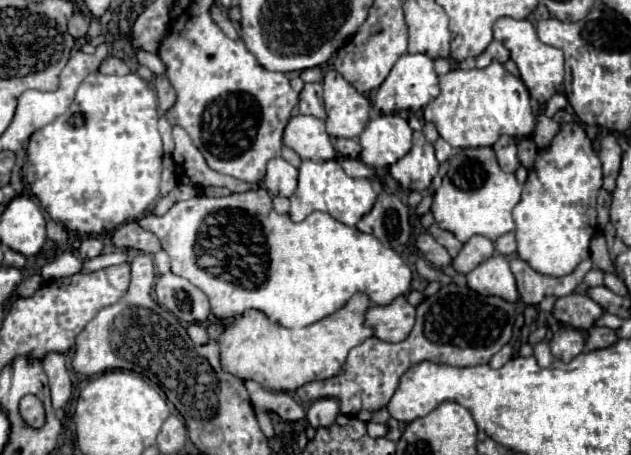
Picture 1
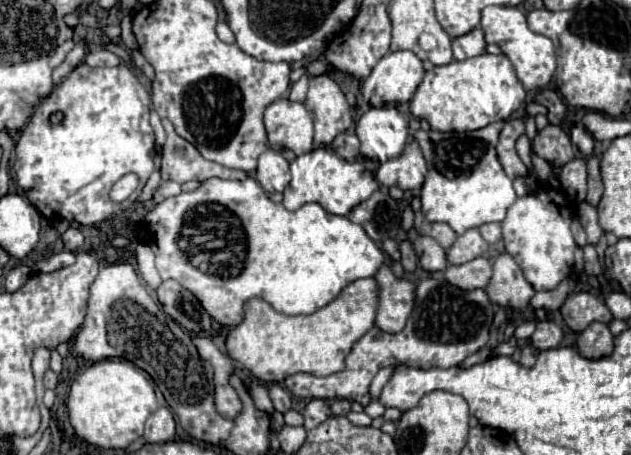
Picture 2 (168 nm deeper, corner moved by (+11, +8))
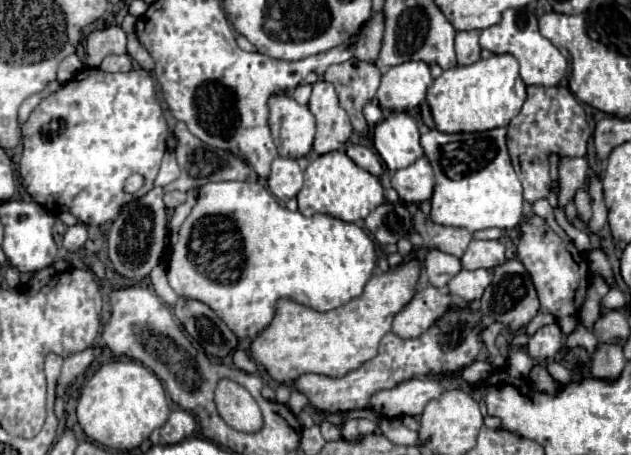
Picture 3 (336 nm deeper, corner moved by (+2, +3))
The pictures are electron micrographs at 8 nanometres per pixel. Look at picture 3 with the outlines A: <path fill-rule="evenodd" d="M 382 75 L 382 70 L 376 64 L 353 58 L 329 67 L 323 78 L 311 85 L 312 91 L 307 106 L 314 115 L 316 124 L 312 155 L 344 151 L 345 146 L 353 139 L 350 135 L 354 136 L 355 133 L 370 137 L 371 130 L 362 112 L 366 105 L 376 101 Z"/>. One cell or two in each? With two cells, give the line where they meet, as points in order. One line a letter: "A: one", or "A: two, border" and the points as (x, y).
A: two, border (322, 79), (329, 82), (333, 87), (337, 94), (338, 103), (348, 116), (354, 133)

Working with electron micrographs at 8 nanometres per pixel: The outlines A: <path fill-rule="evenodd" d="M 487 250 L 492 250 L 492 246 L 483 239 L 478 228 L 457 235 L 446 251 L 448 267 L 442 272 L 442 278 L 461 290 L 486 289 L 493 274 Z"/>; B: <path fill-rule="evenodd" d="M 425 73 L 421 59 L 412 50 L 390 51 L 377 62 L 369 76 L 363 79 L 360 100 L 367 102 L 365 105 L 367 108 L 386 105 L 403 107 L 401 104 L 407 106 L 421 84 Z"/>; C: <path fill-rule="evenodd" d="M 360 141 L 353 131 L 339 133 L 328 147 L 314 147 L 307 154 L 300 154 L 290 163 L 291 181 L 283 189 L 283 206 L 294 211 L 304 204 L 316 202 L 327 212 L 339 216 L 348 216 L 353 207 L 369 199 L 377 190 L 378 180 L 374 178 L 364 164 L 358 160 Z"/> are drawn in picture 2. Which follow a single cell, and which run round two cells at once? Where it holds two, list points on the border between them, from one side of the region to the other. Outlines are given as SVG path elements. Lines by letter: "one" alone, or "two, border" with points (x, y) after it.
A: two, border (488, 256), (481, 255), (460, 264), (448, 265)
B: one
C: two, border (328, 146), (344, 159), (349, 161), (357, 160)

